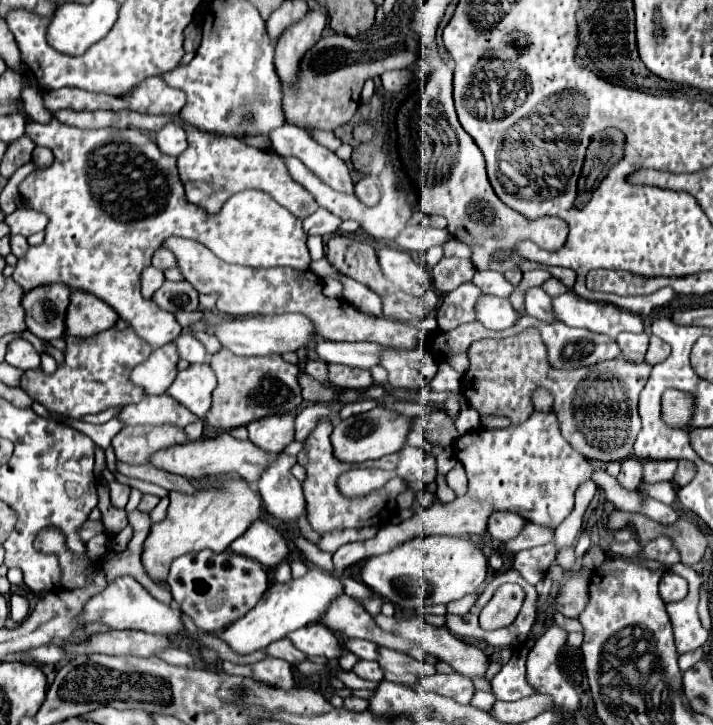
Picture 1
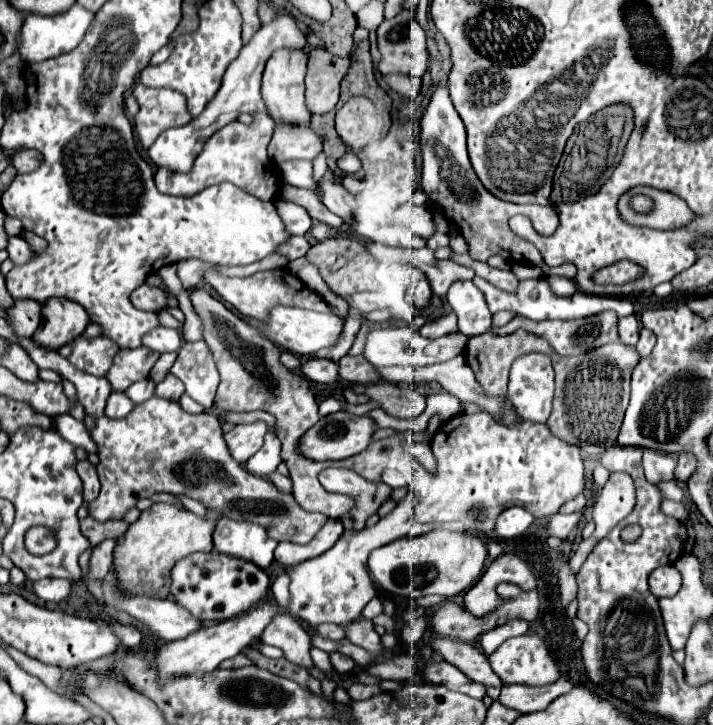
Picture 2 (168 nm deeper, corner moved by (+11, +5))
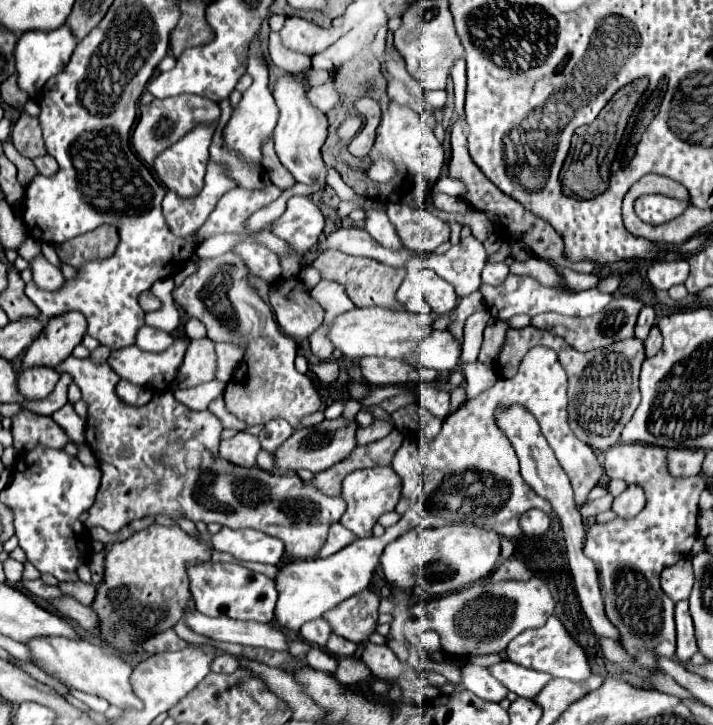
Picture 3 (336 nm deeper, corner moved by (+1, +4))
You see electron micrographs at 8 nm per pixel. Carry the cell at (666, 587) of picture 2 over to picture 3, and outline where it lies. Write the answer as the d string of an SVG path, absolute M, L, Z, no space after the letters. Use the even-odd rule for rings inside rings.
M683 557L683 561L677 561L675 565L663 569L663 573L661 573L661 589L675 603L687 599L691 595L691 587L693 587L691 557Z

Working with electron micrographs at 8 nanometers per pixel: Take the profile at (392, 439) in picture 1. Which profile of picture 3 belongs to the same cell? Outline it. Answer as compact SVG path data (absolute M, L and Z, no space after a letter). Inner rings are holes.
M331 419L331 421L321 421L319 425L313 427L301 427L295 429L293 435L273 453L273 465L275 471L279 473L287 473L287 471L299 471L299 469L309 469L313 473L325 471L331 465L343 461L355 447L355 431L357 431L357 423L355 421L345 421L345 419Z

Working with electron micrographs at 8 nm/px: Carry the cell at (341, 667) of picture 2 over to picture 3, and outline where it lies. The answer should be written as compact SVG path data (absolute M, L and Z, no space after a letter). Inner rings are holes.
M339 635L329 637L329 641L327 641L325 647L335 657L351 657L355 653L355 649L357 649L357 645L353 641L347 641L347 639L339 637Z

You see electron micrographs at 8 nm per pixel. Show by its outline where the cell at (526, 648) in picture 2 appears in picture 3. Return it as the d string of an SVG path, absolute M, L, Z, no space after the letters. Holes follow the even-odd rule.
M551 615L543 627L527 629L515 637L515 641L511 641L507 647L507 659L527 669L551 673L553 677L565 677L571 681L585 681L591 675L591 665L585 649L567 633L565 625L555 615Z

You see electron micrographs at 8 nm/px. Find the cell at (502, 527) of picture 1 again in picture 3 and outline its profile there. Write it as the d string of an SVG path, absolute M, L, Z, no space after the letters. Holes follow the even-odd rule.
M531 509L521 517L521 529L525 535L543 535L551 527L551 517L541 509Z

